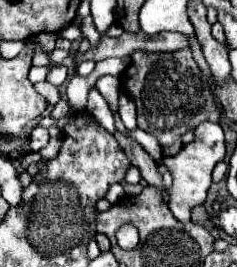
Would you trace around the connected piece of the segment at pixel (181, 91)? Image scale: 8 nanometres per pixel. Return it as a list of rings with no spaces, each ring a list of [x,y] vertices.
[[[185,47],[173,53],[133,53],[131,59],[131,65],[121,75],[121,85],[137,105],[137,127],[159,141],[161,149],[165,149],[165,157],[179,153],[183,145],[181,135],[195,129],[197,123],[221,121],[207,79],[195,63],[191,49]]]

